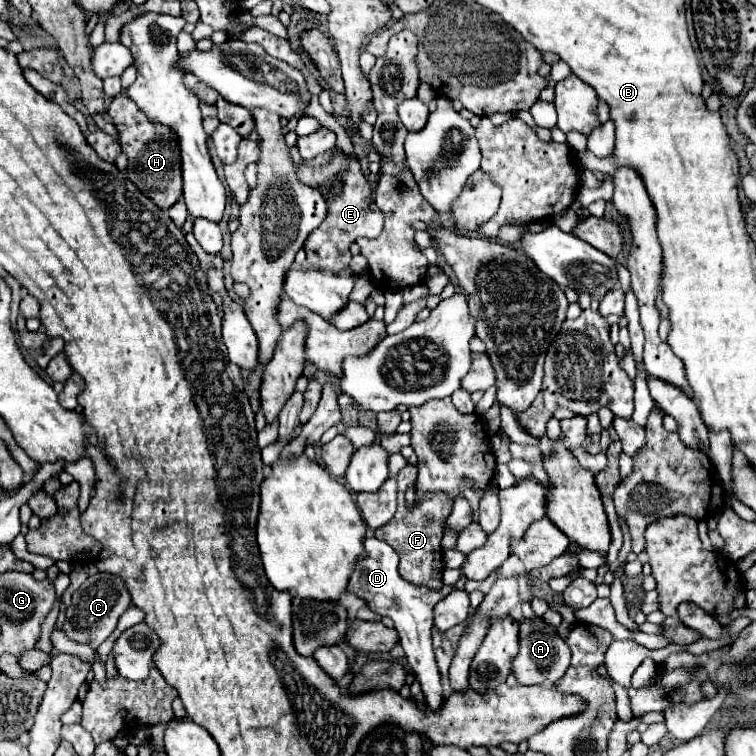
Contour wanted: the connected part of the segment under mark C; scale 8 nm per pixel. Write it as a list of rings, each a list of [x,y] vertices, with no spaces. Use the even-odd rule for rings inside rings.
[[[96,573],[88,577],[82,587],[72,595],[72,603],[66,609],[66,621],[62,625],[62,631],[68,639],[98,649],[112,635],[120,615],[130,607],[130,603],[130,593],[128,589],[124,589],[120,577],[114,577],[110,573]]]

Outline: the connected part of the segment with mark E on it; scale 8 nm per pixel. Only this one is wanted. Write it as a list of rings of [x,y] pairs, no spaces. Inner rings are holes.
[[[342,155],[342,157],[336,157],[332,159],[330,165],[326,167],[318,167],[318,169],[312,169],[308,165],[302,165],[298,167],[298,179],[302,179],[306,185],[318,185],[318,183],[328,183],[330,187],[330,181],[334,177],[334,173],[338,169],[346,169],[344,171],[344,191],[338,195],[338,197],[332,197],[332,193],[328,191],[328,203],[330,203],[330,211],[324,219],[324,223],[306,239],[306,255],[308,255],[308,263],[316,269],[324,269],[324,271],[334,271],[334,273],[340,273],[340,271],[346,271],[348,265],[350,265],[350,243],[356,241],[358,237],[366,235],[366,237],[378,237],[378,233],[382,231],[382,213],[380,209],[372,209],[374,201],[372,201],[372,189],[370,189],[370,183],[366,181],[364,173],[360,171],[360,163],[348,155]]]

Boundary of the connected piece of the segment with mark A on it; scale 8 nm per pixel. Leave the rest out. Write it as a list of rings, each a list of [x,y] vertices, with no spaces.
[[[542,617],[536,619],[520,619],[518,629],[518,655],[512,659],[512,675],[520,685],[546,685],[554,687],[566,669],[570,667],[570,649],[562,637],[558,637],[556,629],[548,625]]]

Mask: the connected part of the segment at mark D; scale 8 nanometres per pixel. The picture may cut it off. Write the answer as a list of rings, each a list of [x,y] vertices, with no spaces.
[[[366,537],[364,549],[366,549],[368,557],[358,561],[358,567],[354,569],[354,573],[350,577],[348,591],[366,599],[368,607],[372,611],[376,611],[380,617],[388,615],[394,621],[394,629],[400,635],[400,645],[404,647],[408,665],[410,665],[416,681],[422,687],[426,705],[432,711],[438,711],[444,703],[444,693],[442,693],[442,685],[440,685],[440,671],[438,671],[438,665],[436,665],[434,651],[432,651],[430,631],[432,631],[432,625],[434,625],[432,623],[434,621],[434,605],[440,599],[444,599],[450,591],[453,591],[454,586],[444,585],[442,589],[436,591],[436,589],[430,589],[426,585],[418,587],[414,583],[404,581],[398,573],[398,553],[390,545],[386,545],[384,541],[380,541],[376,537]]]

